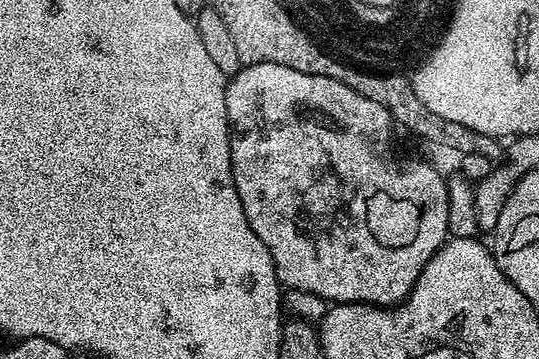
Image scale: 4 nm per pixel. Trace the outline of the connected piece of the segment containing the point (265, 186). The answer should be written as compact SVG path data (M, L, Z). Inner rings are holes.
M248 64L239 69L236 76L227 81L225 106L227 107L227 123L231 133L231 169L233 182L237 186L237 194L241 198L241 206L245 210L245 218L249 218L249 226L257 238L269 250L273 258L275 273L284 289L296 288L319 296L332 305L337 304L374 304L376 306L394 306L411 293L413 283L413 248L425 248L425 230L431 230L431 198L447 198L447 188L437 188L437 182L429 182L429 172L425 172L425 162L418 159L410 164L403 160L398 164L391 153L391 128L393 121L385 106L377 106L377 102L369 102L357 90L345 86L328 76L317 74L301 74L303 78L303 94L299 94L299 86L291 86L291 70L289 66L280 64ZM305 94L309 98L319 98L319 104L305 104Z

